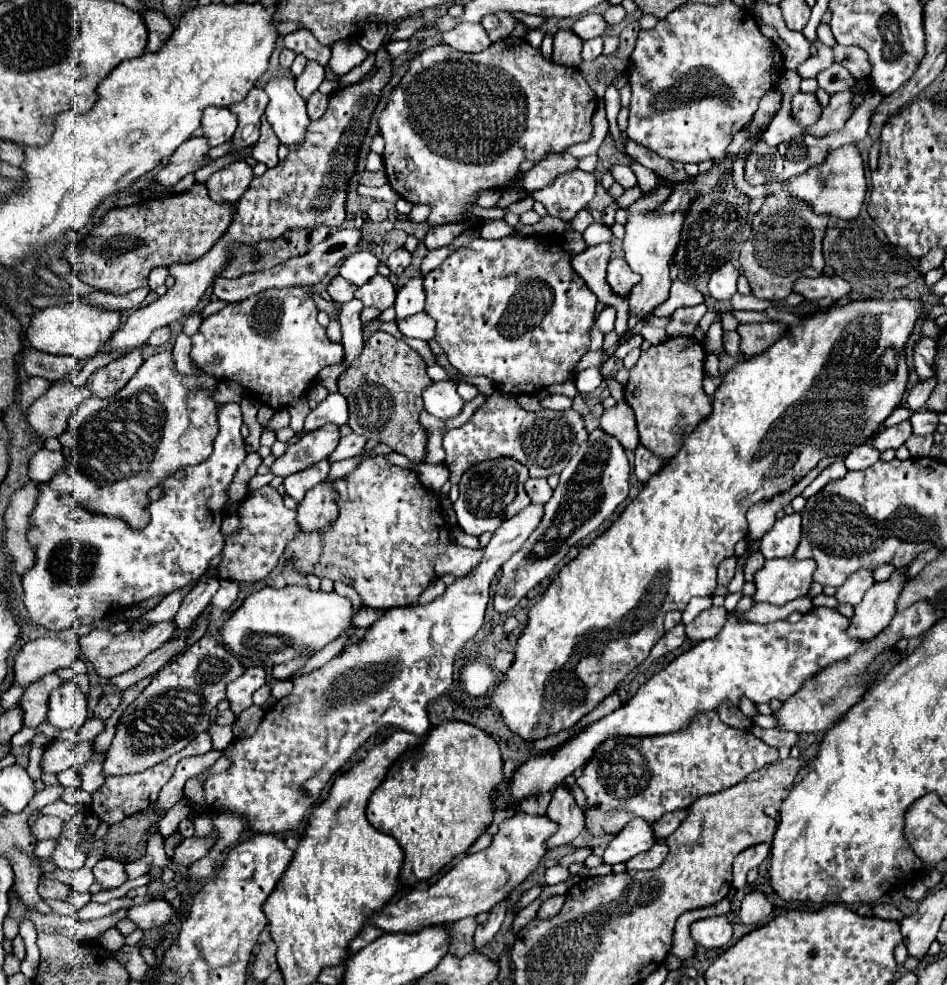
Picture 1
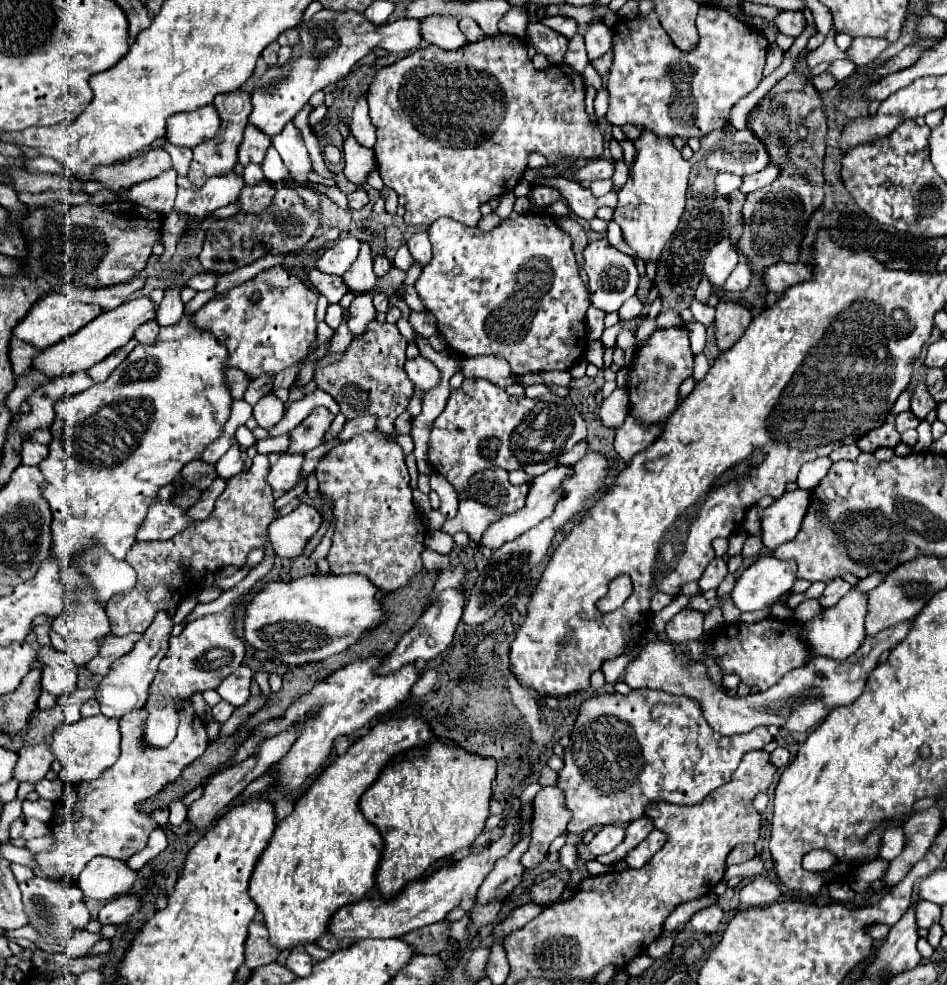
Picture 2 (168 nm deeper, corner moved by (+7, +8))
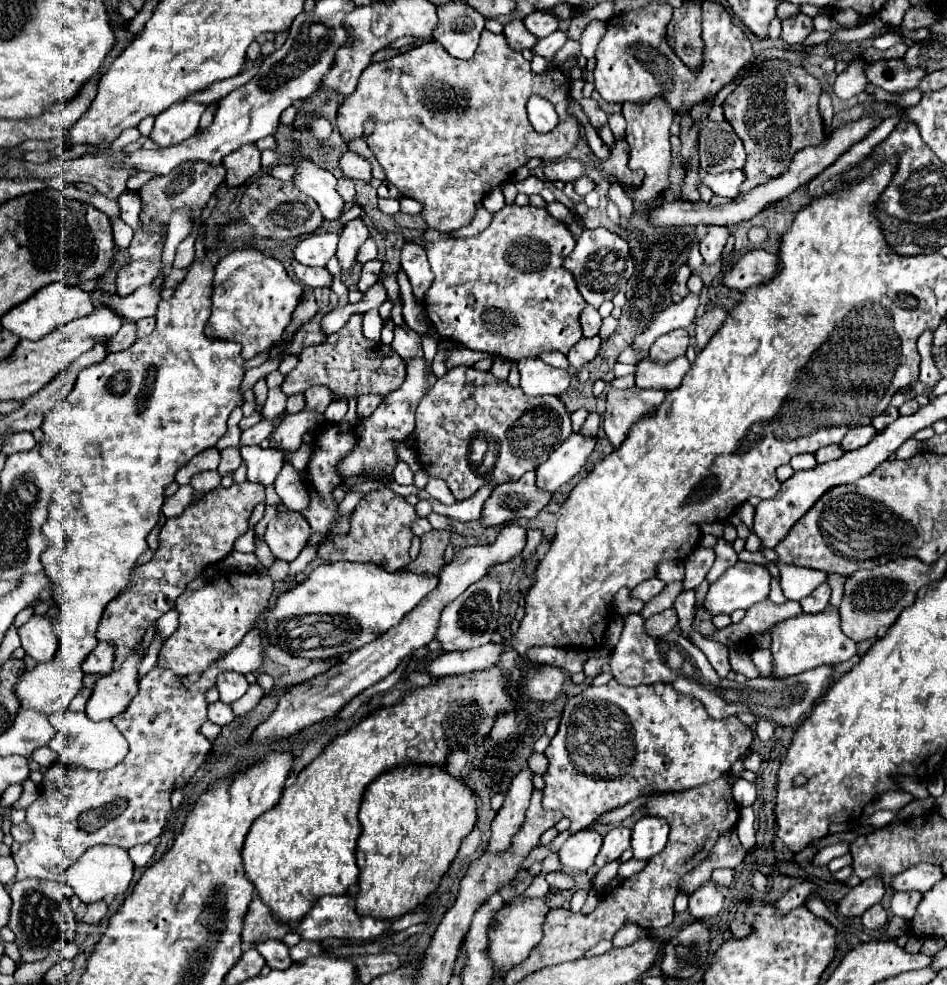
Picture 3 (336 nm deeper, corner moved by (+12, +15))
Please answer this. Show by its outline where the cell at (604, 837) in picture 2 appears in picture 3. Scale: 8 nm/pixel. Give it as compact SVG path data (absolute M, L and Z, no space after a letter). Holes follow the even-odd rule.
M585 828L583 832L569 836L569 840L559 850L559 858L565 866L573 868L575 872L587 870L593 864L601 844L603 836L593 828Z

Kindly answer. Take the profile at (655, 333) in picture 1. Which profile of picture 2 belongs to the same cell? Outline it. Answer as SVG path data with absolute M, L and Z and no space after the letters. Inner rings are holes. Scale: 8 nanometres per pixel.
M598 239L588 243L584 249L584 271L588 275L588 289L590 289L590 301L596 309L602 309L604 313L618 311L620 305L636 293L640 275L634 265L634 259L616 247L608 243L608 239Z

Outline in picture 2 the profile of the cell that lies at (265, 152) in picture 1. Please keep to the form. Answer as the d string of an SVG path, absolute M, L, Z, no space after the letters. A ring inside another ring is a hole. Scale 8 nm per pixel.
M246 127L244 139L238 147L238 161L246 167L248 163L262 163L264 155L270 147L270 137L266 137L262 131L256 131L256 127Z

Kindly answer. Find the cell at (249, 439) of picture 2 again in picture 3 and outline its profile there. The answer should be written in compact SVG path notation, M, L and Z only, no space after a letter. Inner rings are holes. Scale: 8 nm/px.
M241 446L241 456L247 462L247 480L261 482L265 486L273 484L277 474L285 464L285 456L281 450L275 448L261 448L261 446Z

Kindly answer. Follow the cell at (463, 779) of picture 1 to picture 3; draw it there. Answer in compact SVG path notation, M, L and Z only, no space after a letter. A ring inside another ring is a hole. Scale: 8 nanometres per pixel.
M405 764L383 772L369 784L359 808L359 820L363 826L355 852L357 866L361 870L359 894L355 900L359 904L359 912L371 912L371 916L403 916L421 904L449 870L461 840L475 826L477 796L461 778L451 776L443 766Z

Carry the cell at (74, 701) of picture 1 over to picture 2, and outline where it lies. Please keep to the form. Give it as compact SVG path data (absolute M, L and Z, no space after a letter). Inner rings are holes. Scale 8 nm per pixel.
M40 645L36 653L38 653L38 661L42 663L42 687L56 697L74 693L78 671L72 659L68 659L66 653L46 645Z

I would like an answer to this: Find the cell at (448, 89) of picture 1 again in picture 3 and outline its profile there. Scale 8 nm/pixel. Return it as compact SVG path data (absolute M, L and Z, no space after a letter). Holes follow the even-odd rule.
M483 30L479 48L471 60L453 58L437 40L423 42L405 54L397 54L389 60L369 64L357 84L357 90L345 98L343 106L337 110L337 130L343 140L363 136L365 122L375 116L375 132L365 140L383 166L387 182L391 182L403 196L417 200L423 210L421 218L429 228L439 228L441 232L453 232L467 226L473 220L475 206L499 184L511 180L519 166L525 166L529 158L537 156L541 160L557 160L569 154L581 138L579 120L565 110L569 100L569 76L559 66L551 66L545 74L535 74L529 60L519 52L509 48L503 34L493 34ZM531 94L539 94L549 100L559 114L559 124L547 132L539 134L527 120L525 104Z

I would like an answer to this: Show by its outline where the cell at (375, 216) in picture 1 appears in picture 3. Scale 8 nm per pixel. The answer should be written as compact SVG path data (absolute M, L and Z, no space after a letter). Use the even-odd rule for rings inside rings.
M339 178L339 182L337 182L337 192L339 192L339 196L341 196L345 202L353 202L353 200L355 200L353 180L349 180L349 178Z

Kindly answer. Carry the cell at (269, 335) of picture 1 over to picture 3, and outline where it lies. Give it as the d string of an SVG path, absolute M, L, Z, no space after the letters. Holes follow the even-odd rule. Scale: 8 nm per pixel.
M255 248L233 250L227 256L227 266L223 260L215 266L211 294L213 306L205 334L209 340L239 342L243 346L243 360L255 358L257 354L269 352L273 346L281 344L285 328L289 326L301 298L303 286L287 274L279 260L265 256Z

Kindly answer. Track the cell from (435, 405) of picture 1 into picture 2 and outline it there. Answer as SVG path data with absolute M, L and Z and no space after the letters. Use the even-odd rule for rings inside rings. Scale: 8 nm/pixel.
M418 355L418 357L414 357L414 359L408 359L406 365L404 365L404 371L406 371L408 379L410 379L416 387L420 387L420 389L424 389L424 391L430 391L430 389L436 387L438 381L440 381L440 371L438 371L438 367L436 367L434 363L430 363L428 359L424 359L422 355Z

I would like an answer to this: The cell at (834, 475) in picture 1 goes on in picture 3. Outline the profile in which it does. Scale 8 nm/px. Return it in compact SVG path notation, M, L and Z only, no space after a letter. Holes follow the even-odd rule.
M799 454L799 456L791 458L793 470L809 470L809 468L815 468L815 466L817 466L817 460L815 460L813 454Z

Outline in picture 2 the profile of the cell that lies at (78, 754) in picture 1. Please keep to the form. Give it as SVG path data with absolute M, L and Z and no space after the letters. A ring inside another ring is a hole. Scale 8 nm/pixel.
M46 743L42 745L34 745L34 747L24 747L18 753L18 763L12 771L12 779L16 779L18 783L28 781L28 783L38 783L40 779L44 779L46 771L50 769L50 763L56 757L52 757L52 751Z

